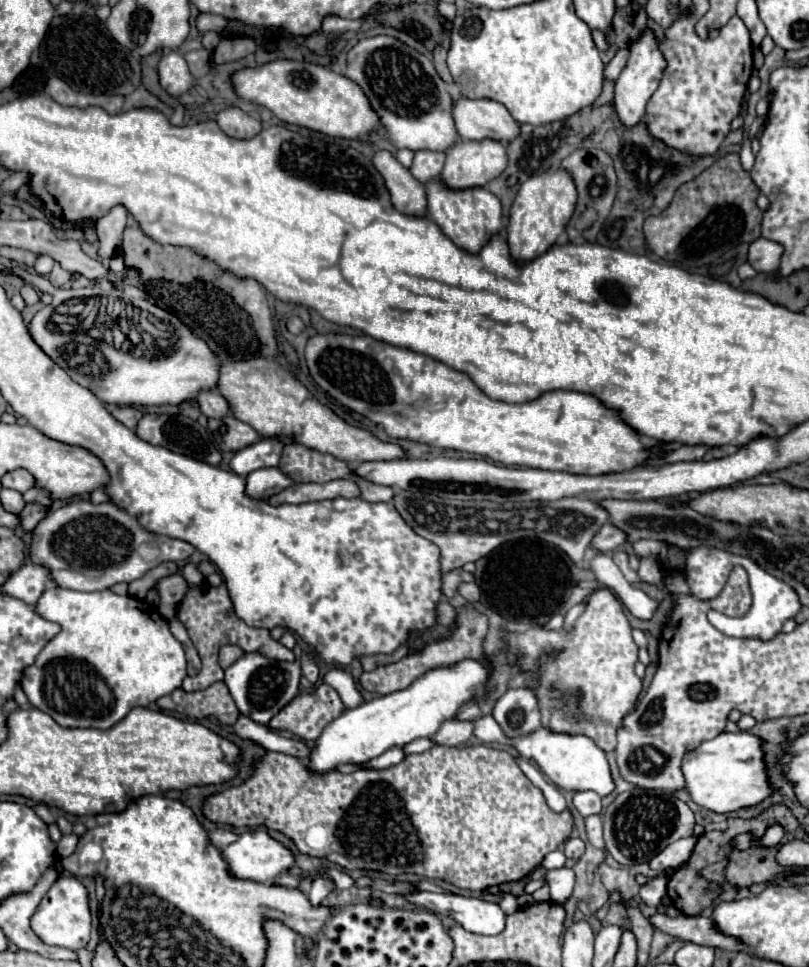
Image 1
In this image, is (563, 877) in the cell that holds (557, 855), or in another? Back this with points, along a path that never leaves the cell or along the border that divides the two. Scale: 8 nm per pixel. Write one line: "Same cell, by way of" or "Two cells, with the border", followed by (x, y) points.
Two cells, with the border (541, 865), (544, 866), (544, 868), (547, 868), (548, 870), (563, 868), (567, 865)

